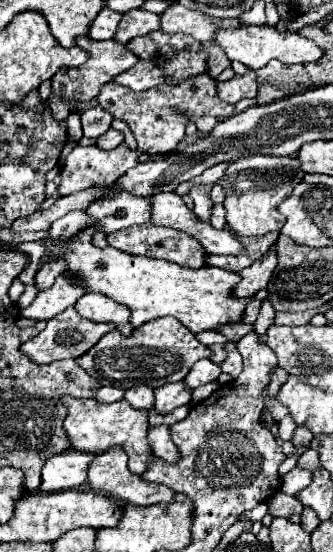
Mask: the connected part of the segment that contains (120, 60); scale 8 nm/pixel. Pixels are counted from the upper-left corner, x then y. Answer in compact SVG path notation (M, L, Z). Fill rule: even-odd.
M106 40L106 42L92 42L90 46L90 58L78 66L78 68L62 68L56 72L56 76L52 78L52 88L64 96L66 100L74 100L74 102L84 102L84 100L92 100L100 94L100 88L104 84L108 84L114 76L126 72L128 68L132 68L136 64L136 54L132 54L126 46L122 46L116 40Z

